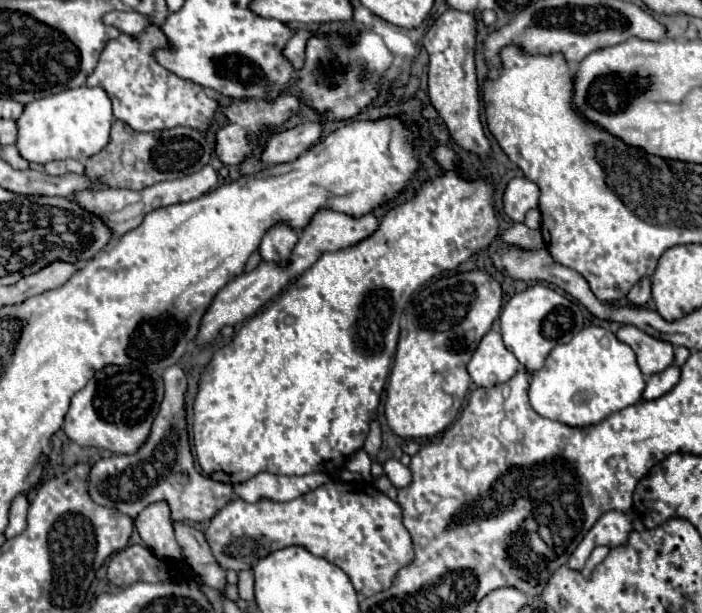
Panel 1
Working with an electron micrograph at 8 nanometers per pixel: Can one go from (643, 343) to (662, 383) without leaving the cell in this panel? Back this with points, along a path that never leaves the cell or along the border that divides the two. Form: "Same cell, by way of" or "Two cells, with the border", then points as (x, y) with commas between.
Two cells, with the border (646, 378), (652, 376), (653, 374), (658, 374), (659, 372), (665, 371), (665, 368), (668, 368), (669, 366), (673, 365)

